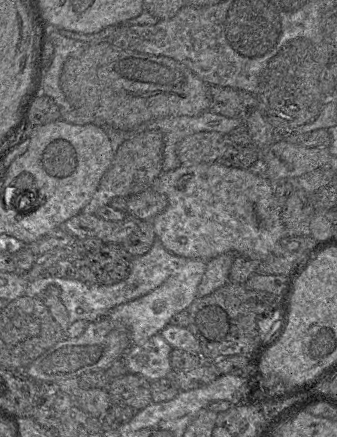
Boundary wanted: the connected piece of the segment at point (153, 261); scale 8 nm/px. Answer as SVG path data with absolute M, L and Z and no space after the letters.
M156 240L146 254L132 257L129 275L121 282L113 285L95 285L78 279L65 279L58 276L40 277L28 283L25 296L39 297L49 285L54 284L60 289L60 300L68 312L70 324L77 320L89 323L105 316L116 306L137 299L158 288L187 261L184 257L168 252L162 243Z

